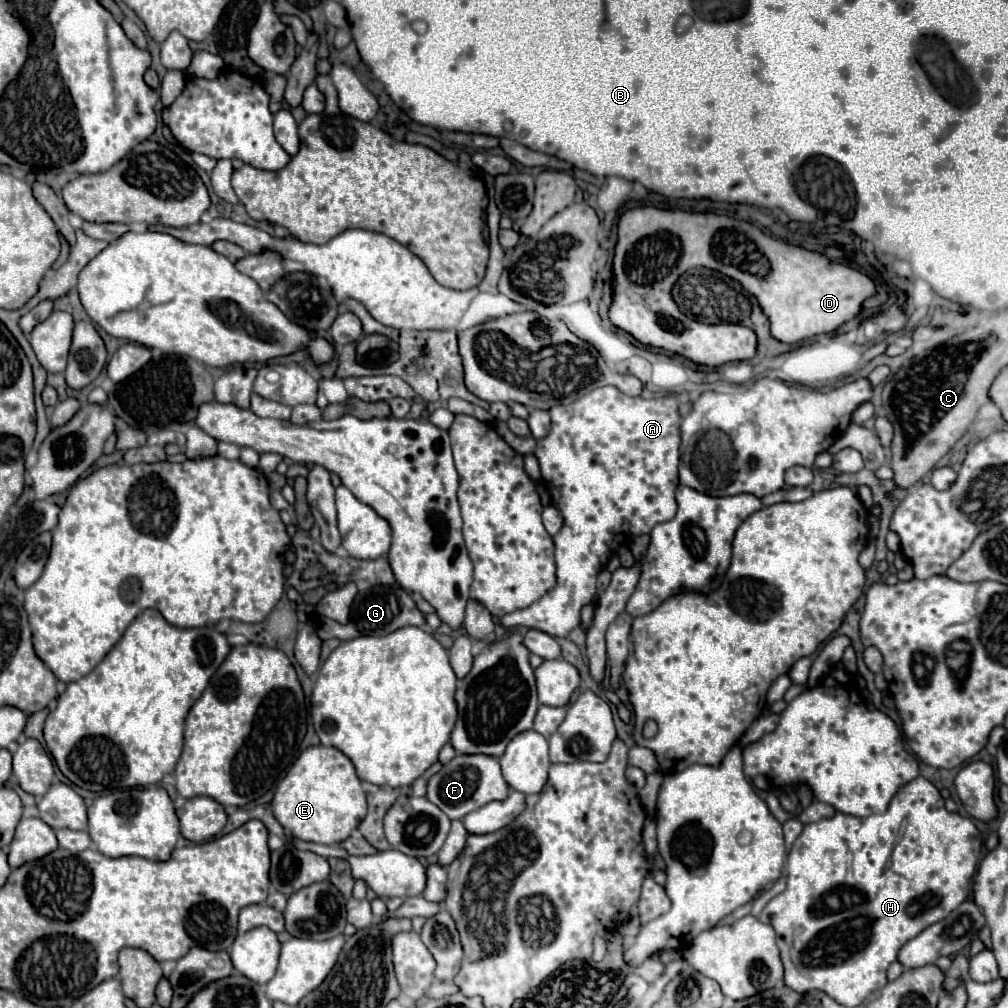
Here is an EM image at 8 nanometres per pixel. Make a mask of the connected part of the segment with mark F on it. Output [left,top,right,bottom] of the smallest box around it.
[427,755,509,819]

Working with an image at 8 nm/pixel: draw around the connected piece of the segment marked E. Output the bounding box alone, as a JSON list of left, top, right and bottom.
[271,747,367,845]

